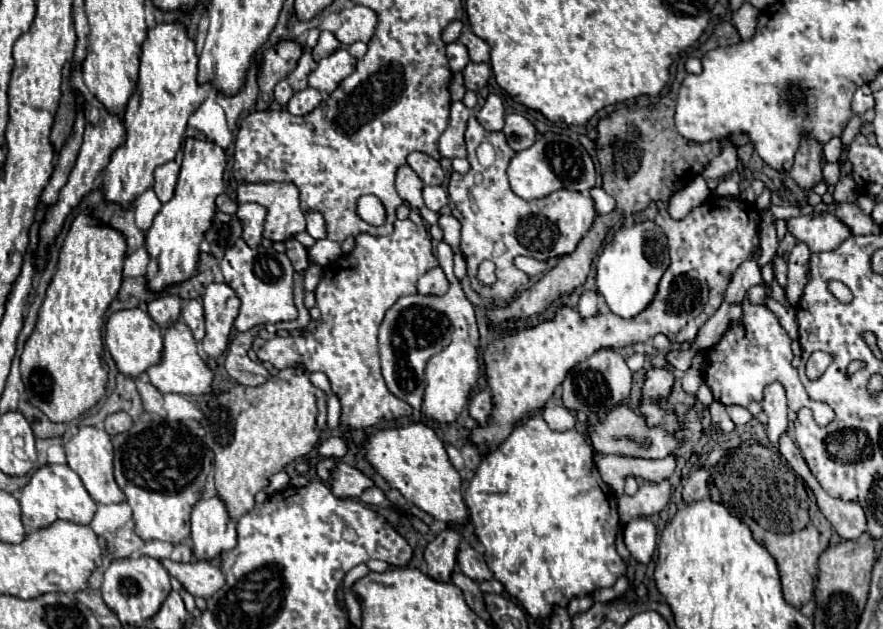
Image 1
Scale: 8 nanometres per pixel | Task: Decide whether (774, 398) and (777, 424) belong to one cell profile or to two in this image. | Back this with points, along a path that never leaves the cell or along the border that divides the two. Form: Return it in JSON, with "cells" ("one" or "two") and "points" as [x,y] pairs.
{"cells":"one","points":[[779,411]]}

